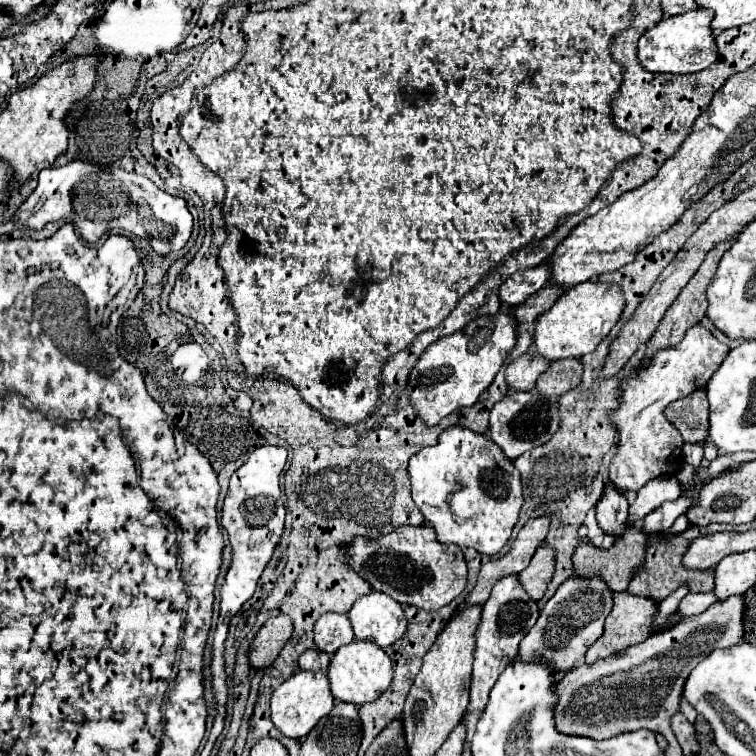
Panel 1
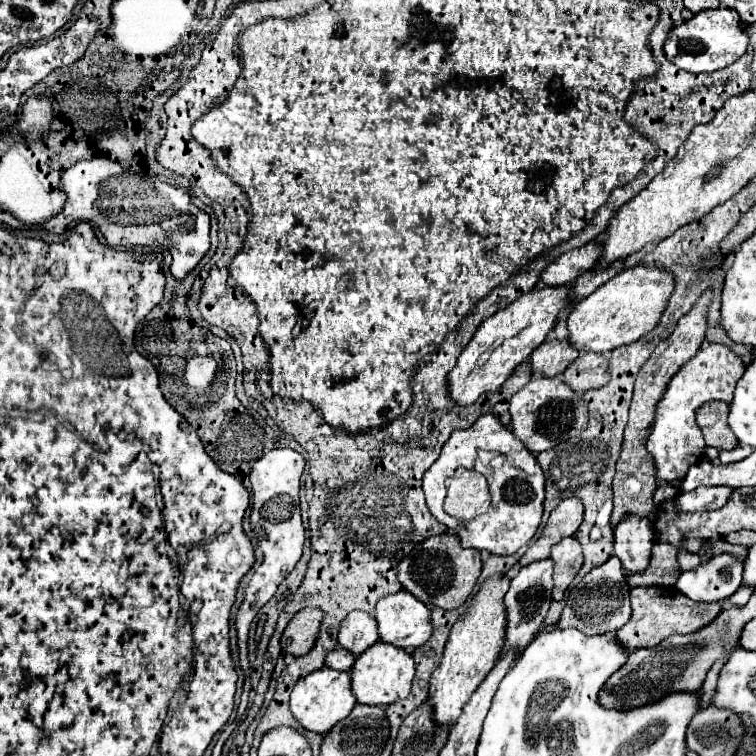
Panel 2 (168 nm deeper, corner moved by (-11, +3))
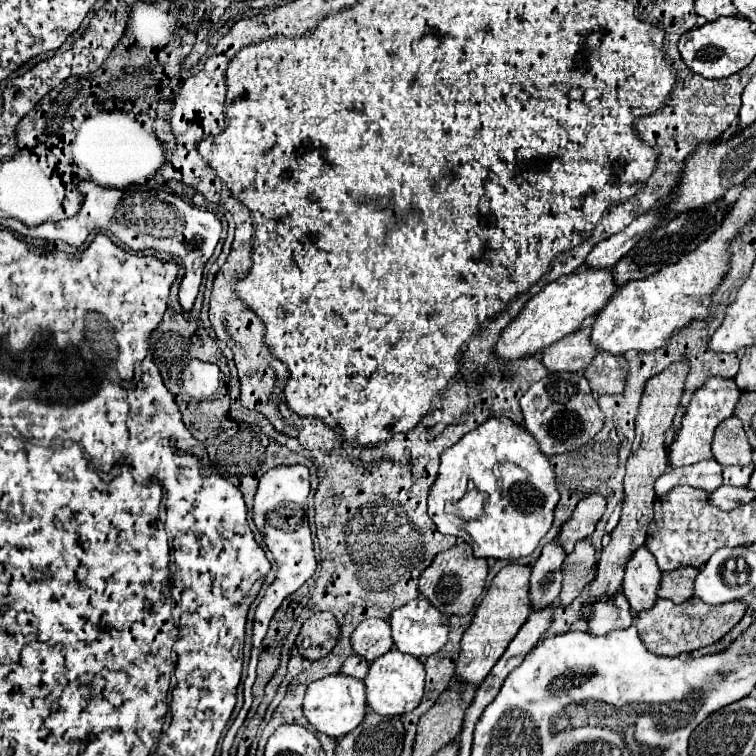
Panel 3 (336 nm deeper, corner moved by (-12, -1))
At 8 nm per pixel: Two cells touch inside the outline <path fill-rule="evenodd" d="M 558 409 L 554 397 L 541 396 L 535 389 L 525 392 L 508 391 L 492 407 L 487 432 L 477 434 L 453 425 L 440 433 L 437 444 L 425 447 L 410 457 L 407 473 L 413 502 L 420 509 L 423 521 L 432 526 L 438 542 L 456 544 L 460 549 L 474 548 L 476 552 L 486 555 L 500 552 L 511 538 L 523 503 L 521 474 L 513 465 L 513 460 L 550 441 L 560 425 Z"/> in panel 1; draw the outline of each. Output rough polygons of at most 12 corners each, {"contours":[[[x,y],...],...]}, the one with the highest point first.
{"contours":[[[508,391],[485,435],[516,460],[560,425],[554,397]],[[450,426],[410,457],[411,495],[438,542],[495,555],[521,474]]]}

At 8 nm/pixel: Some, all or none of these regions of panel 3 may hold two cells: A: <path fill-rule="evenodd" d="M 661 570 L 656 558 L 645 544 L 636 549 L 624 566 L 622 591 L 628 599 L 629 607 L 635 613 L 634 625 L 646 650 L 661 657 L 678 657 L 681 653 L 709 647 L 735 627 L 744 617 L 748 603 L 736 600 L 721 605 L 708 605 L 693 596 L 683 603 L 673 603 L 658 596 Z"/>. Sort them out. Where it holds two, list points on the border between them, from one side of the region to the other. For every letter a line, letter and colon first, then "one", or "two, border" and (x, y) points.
A: two, border (658, 596), (649, 609), (636, 615)

